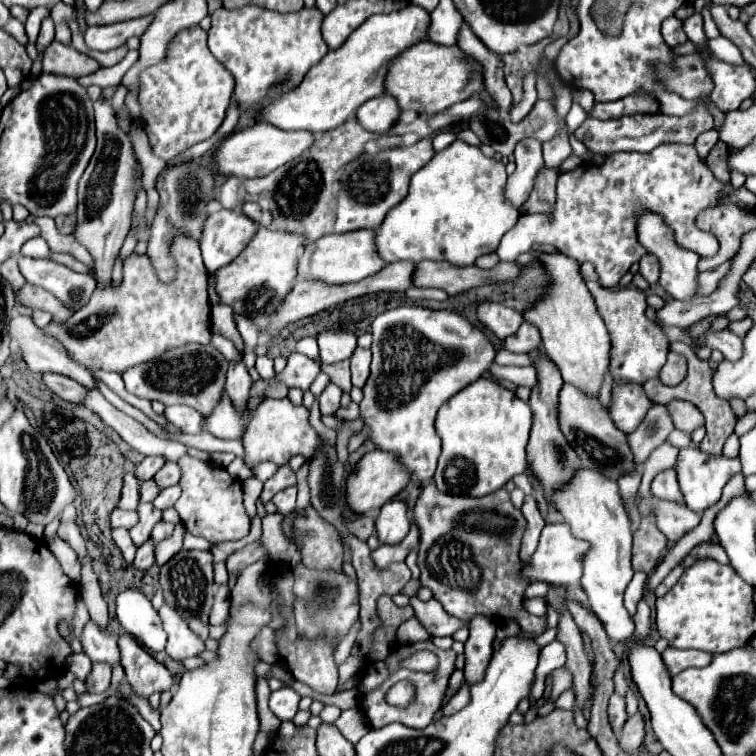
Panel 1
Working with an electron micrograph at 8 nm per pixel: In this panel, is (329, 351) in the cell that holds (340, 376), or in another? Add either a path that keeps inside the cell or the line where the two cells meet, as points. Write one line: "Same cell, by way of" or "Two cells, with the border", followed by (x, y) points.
Two cells, with the border (320, 357), (324, 364), (337, 364), (339, 361), (349, 360)

